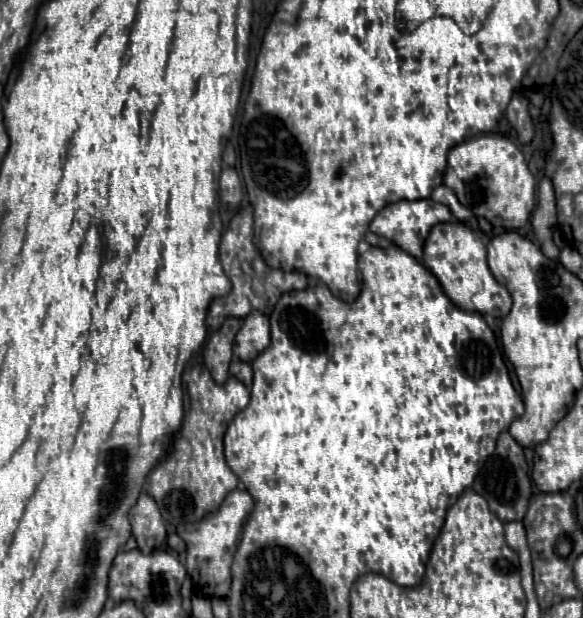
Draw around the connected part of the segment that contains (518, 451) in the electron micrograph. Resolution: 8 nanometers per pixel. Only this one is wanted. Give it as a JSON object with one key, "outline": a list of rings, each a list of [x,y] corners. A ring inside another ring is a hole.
{"outline":[[[502,432],[498,436],[496,450],[484,462],[472,488],[488,500],[492,512],[496,512],[502,522],[524,518],[524,512],[526,512],[526,506],[528,506],[528,500],[532,494],[532,486],[530,486],[530,478],[528,478],[528,464],[526,464],[522,446],[508,432]]]}

